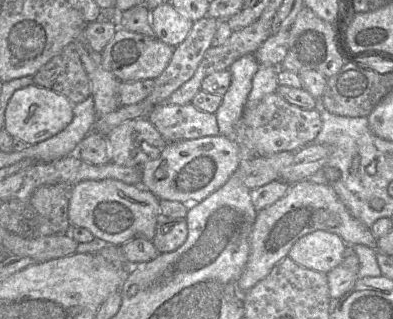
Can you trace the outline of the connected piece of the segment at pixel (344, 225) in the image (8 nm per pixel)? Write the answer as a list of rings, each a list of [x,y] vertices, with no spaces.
[[[302,180],[290,185],[285,196],[258,211],[250,234],[250,249],[245,268],[238,284],[247,292],[266,277],[271,269],[288,256],[290,248],[301,237],[316,230],[337,234],[347,245],[365,245],[377,248],[377,239],[371,228],[354,218],[329,184]]]

